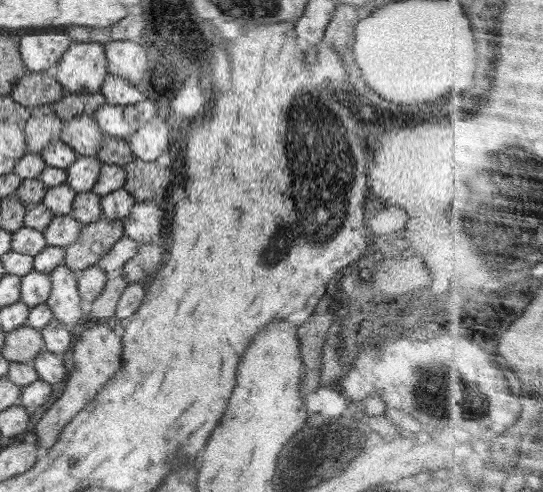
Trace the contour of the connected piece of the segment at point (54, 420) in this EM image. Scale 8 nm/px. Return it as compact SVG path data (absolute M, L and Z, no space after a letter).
M105 320L96 323L92 328L86 329L80 334L80 340L74 345L74 367L70 376L66 379L66 389L62 397L58 397L52 407L38 421L36 442L40 450L45 451L52 447L64 427L88 405L89 401L94 400L104 385L120 370L122 363L122 342L121 337L116 335L114 330L108 326Z

